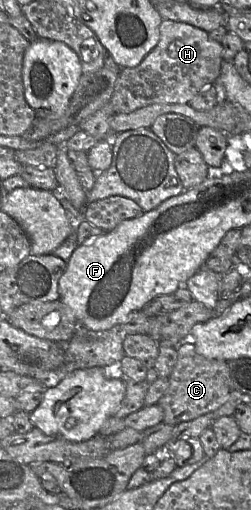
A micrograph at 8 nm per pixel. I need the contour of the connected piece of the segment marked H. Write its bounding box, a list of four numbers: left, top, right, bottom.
[110,20,223,114]

